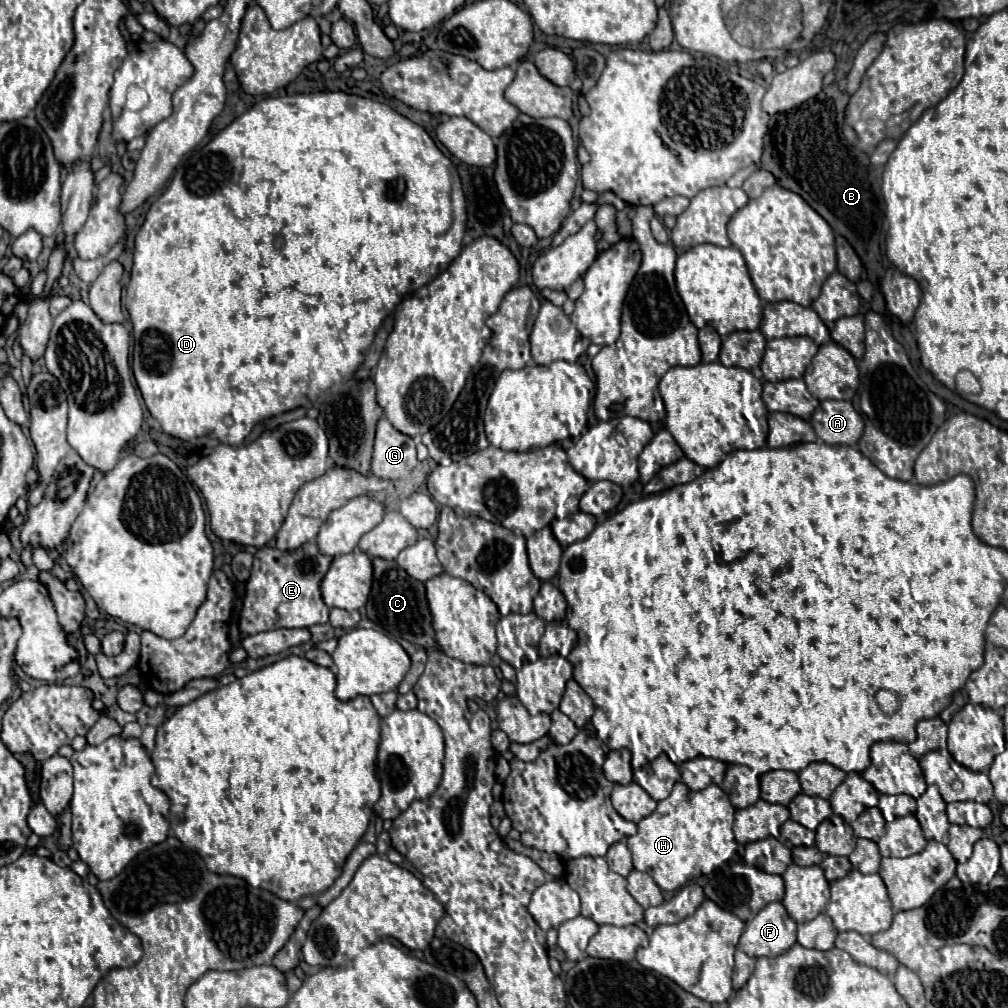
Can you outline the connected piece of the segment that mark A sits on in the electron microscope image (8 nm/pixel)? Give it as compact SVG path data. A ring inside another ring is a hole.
M822 400L810 424L826 444L856 446L864 432L864 418L846 400Z

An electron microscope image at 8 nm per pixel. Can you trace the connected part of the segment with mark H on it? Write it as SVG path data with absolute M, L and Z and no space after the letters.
M676 782L672 794L660 800L656 810L638 822L638 834L628 838L634 868L646 872L662 890L678 890L700 874L710 874L736 854L736 840L732 834L734 806L726 792L710 784L694 792L686 784Z

